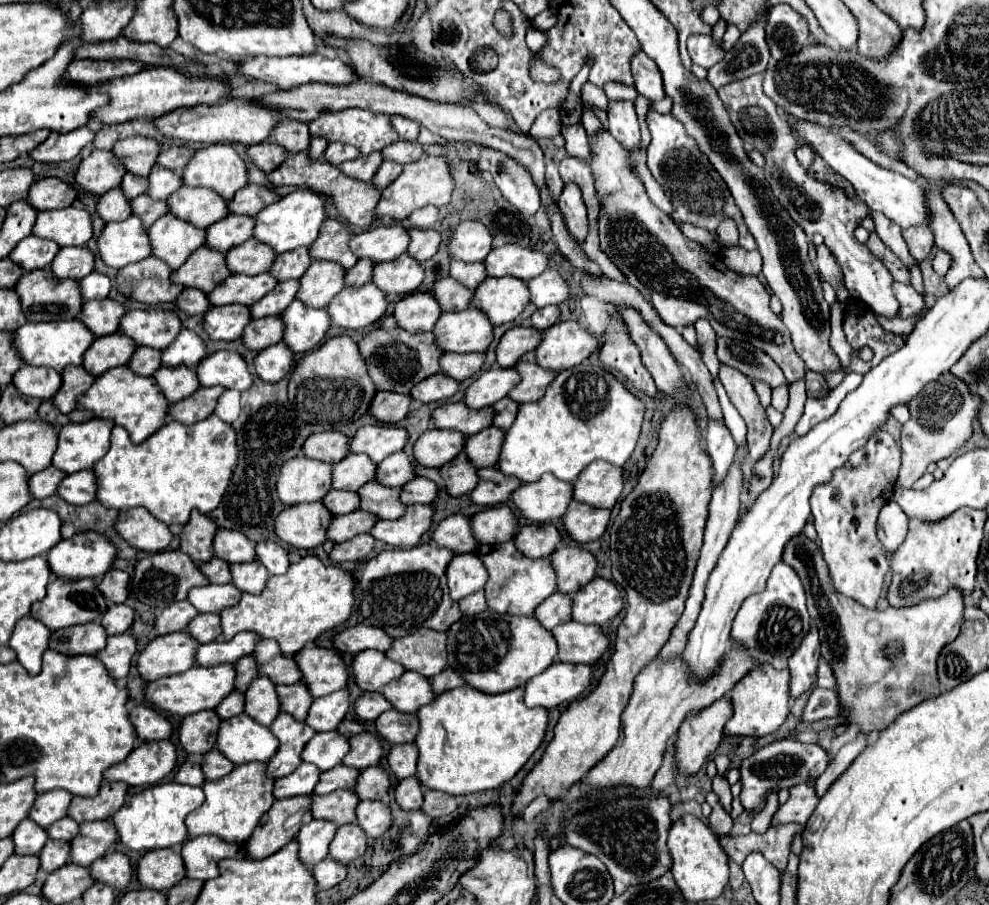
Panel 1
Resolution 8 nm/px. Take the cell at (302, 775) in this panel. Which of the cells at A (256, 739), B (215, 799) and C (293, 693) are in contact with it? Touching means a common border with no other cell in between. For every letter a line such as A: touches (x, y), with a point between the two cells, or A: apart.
A: apart
B: touches (273, 789)
C: apart

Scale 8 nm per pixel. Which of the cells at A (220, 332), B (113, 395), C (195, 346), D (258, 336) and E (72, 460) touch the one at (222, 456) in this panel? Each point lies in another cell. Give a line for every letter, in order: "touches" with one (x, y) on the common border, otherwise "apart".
A: apart
B: touches (145, 439)
C: apart
D: apart
E: touches (108, 448)

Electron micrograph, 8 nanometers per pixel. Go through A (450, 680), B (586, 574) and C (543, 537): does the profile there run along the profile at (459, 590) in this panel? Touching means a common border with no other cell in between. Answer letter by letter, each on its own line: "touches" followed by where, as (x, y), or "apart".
A: apart
B: apart
C: apart

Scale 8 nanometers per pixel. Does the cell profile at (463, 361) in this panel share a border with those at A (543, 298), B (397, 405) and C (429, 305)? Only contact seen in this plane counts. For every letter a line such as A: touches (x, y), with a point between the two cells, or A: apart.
A: apart
B: apart
C: apart

